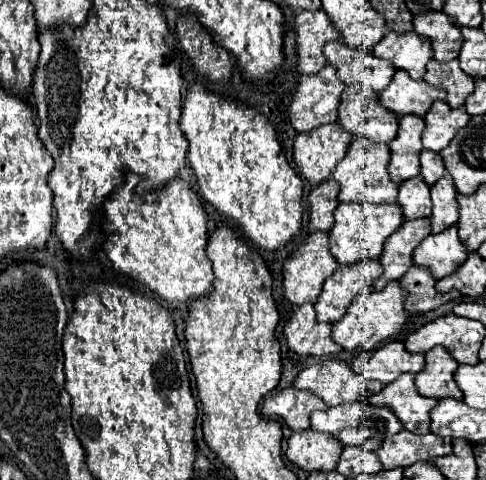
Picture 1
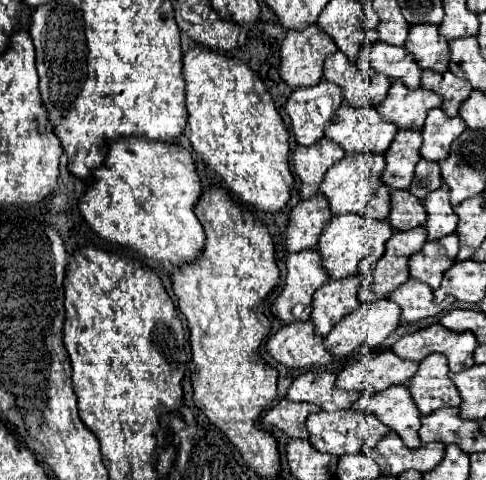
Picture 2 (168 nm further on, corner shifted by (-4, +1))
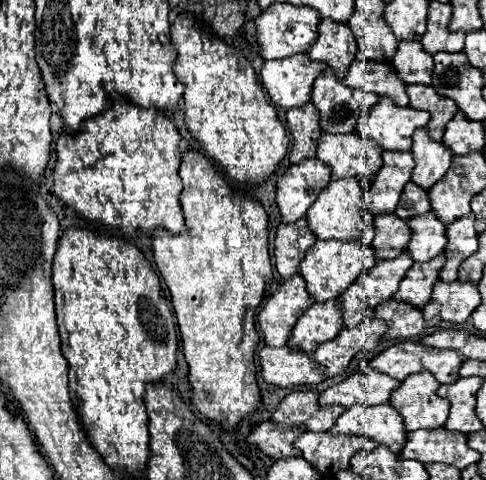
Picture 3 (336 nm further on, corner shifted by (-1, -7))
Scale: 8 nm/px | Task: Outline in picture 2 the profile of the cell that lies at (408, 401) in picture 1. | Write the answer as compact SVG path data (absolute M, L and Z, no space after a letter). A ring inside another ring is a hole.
M392 386L374 396L360 396L352 410L376 416L382 424L394 430L408 448L420 446L420 412L416 412L406 386Z

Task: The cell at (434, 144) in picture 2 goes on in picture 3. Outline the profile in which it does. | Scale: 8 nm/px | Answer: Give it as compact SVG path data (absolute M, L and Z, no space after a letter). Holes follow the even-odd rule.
M417 128L413 134L411 152L415 156L411 180L425 190L429 190L437 180L445 176L453 158L453 152L449 152L449 148L445 148L441 142L429 138L429 132L425 132L425 128Z

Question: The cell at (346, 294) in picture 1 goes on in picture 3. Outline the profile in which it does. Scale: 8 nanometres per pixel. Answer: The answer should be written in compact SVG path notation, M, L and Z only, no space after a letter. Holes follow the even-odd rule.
M339 298L329 300L325 304L315 302L299 316L287 344L311 354L317 350L319 344L333 340L341 332L341 328L343 328L343 314Z

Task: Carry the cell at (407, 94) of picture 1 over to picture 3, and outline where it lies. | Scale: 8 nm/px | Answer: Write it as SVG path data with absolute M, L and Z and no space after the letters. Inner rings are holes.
M379 98L371 112L359 120L359 134L367 140L375 140L385 150L409 150L413 142L413 130L429 122L429 112L417 108L397 108L393 102Z

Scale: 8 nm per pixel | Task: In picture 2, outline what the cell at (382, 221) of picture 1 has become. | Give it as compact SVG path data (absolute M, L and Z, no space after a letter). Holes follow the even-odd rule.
M344 214L344 216L334 216L318 242L318 252L322 256L322 268L328 272L328 276L332 280L340 280L346 276L352 276L360 262L370 254L370 260L376 262L380 260L380 256L384 254L384 244L388 242L388 238L392 236L392 228L388 228L388 222L370 222L364 216L352 216L352 214Z

